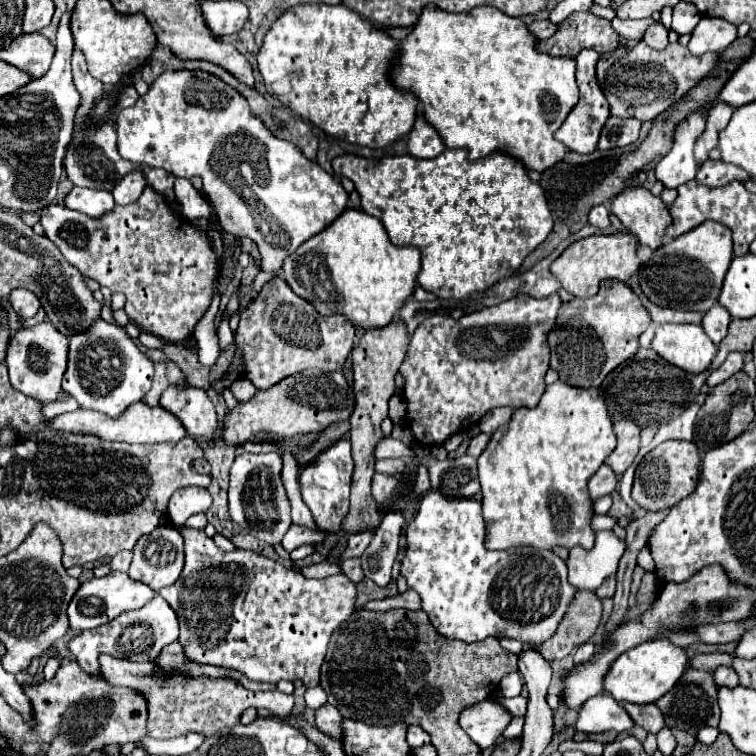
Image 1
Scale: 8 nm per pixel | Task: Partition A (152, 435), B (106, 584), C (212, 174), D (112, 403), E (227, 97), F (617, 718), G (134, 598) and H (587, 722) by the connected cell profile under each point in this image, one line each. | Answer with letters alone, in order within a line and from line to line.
A
B G
C E
D
F H

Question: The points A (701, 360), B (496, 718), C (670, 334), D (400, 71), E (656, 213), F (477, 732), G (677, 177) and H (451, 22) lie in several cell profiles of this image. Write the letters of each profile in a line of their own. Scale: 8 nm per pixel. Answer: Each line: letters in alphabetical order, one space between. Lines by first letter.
A C
B F
D H
E
G

